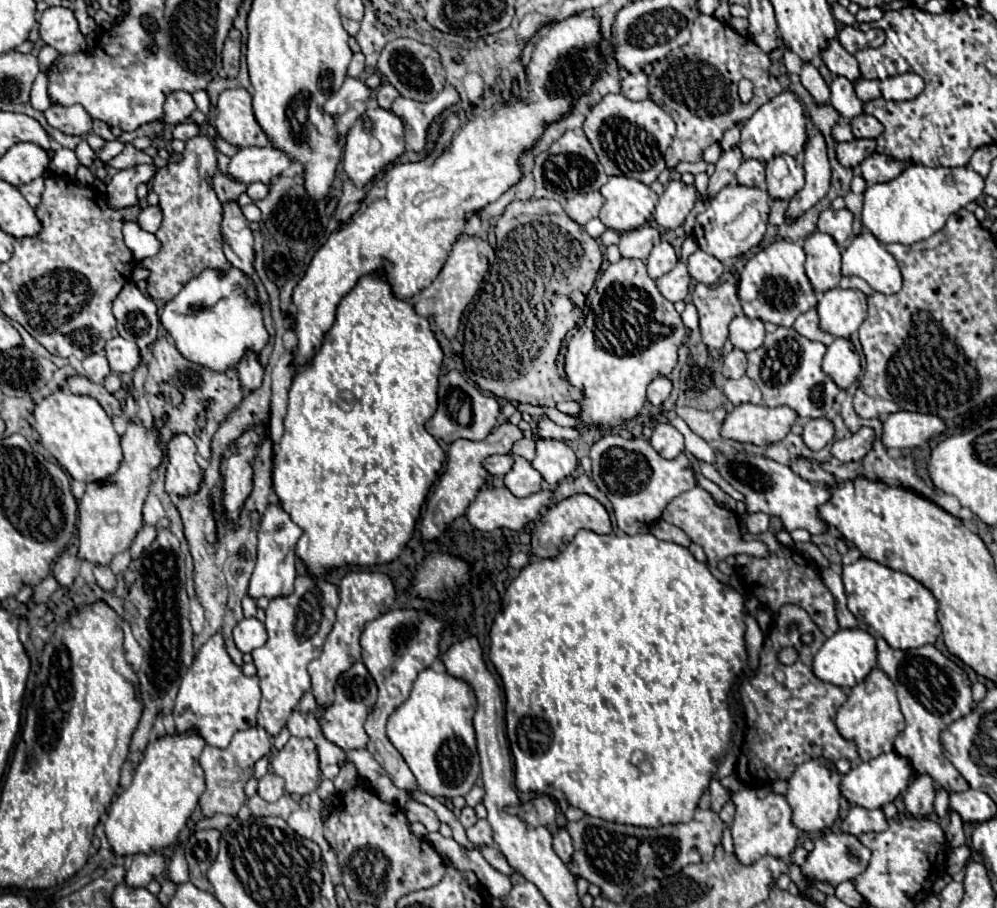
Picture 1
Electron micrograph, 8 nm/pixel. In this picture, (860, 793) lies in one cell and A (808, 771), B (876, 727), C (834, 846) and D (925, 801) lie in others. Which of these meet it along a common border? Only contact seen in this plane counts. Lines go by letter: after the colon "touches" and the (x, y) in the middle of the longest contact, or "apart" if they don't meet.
A: touches (840, 786)
B: touches (878, 755)
C: apart
D: touches (908, 784)

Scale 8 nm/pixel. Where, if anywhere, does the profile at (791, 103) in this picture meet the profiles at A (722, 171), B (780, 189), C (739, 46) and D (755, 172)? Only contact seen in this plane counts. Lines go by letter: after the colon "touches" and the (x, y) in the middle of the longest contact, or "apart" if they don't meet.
A: touches (740, 151)
B: touches (788, 154)
C: touches (761, 105)
D: touches (755, 158)

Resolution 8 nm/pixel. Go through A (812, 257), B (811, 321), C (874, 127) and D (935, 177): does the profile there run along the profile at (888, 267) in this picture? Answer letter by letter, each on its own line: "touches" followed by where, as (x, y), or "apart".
A: touches (840, 263)
B: apart
C: apart
D: touches (874, 236)

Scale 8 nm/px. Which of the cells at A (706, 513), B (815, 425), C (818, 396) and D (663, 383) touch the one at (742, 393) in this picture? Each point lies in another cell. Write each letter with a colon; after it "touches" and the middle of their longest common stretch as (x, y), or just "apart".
A: apart
B: apart
C: touches (757, 386)
D: apart

